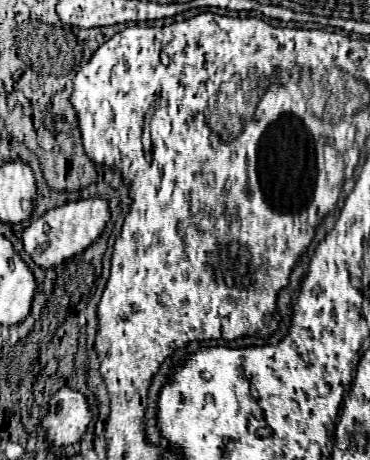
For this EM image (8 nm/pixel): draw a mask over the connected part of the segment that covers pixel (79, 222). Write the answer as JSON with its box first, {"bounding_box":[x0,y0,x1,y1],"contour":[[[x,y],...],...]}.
{"bounding_box":[23,197,111,269],"contour":[[[89,197],[89,199],[79,199],[79,201],[65,203],[57,209],[47,211],[43,217],[33,221],[23,231],[25,251],[31,255],[31,259],[39,267],[43,267],[43,269],[57,267],[65,259],[71,259],[73,255],[85,251],[91,243],[95,243],[99,239],[99,235],[103,233],[105,225],[109,223],[109,219],[111,219],[111,211],[109,211],[109,201],[107,199]]]}

